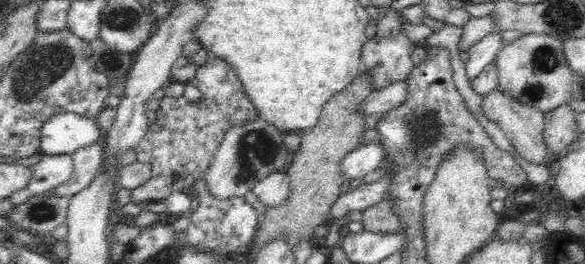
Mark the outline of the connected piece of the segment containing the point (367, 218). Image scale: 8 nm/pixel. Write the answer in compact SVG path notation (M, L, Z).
M384 197L381 201L365 207L362 211L363 230L389 233L401 227L401 220L392 206L394 201Z

